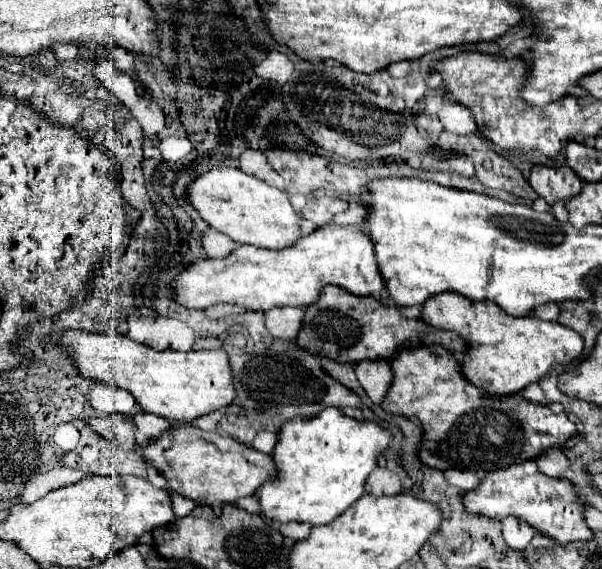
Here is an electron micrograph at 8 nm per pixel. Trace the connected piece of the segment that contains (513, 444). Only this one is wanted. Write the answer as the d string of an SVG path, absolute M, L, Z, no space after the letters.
M414 348L414 352L400 352L392 362L394 382L382 402L382 408L392 414L404 414L408 418L418 418L424 428L424 444L420 448L420 460L438 470L458 468L458 470L476 470L490 472L498 468L508 468L516 462L536 460L546 450L554 446L564 446L574 438L576 424L566 416L566 412L552 412L548 406L534 404L518 394L514 396L490 396L482 388L474 386L462 374L460 360L446 348Z

